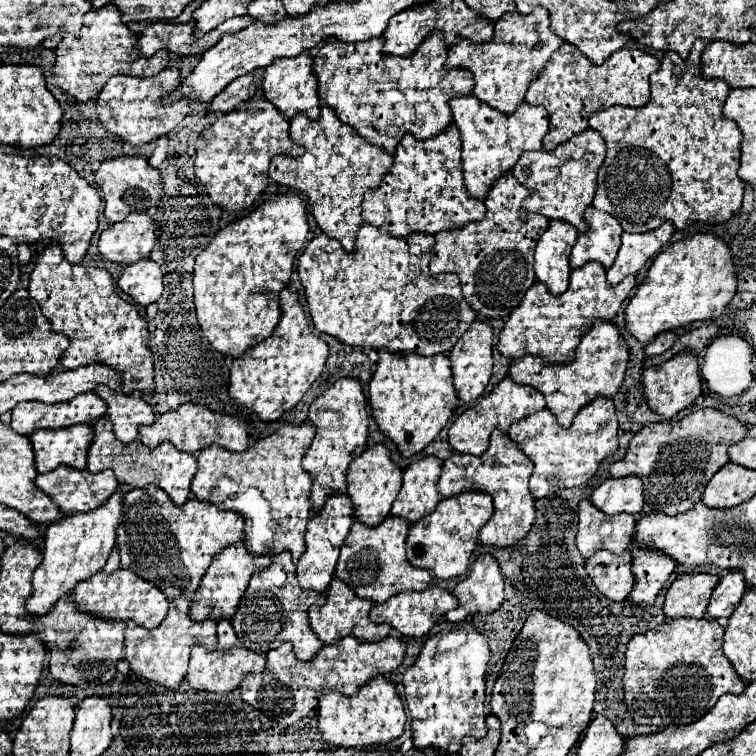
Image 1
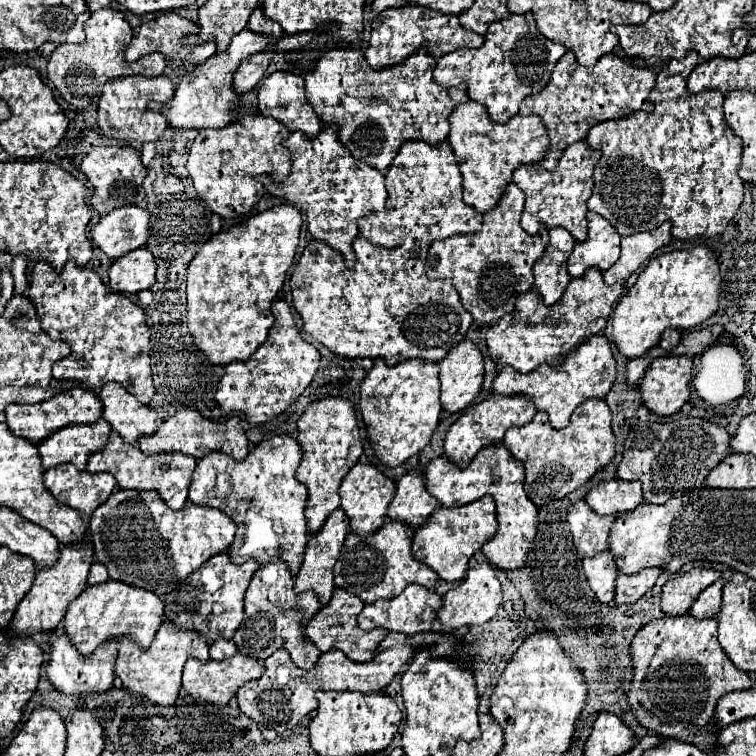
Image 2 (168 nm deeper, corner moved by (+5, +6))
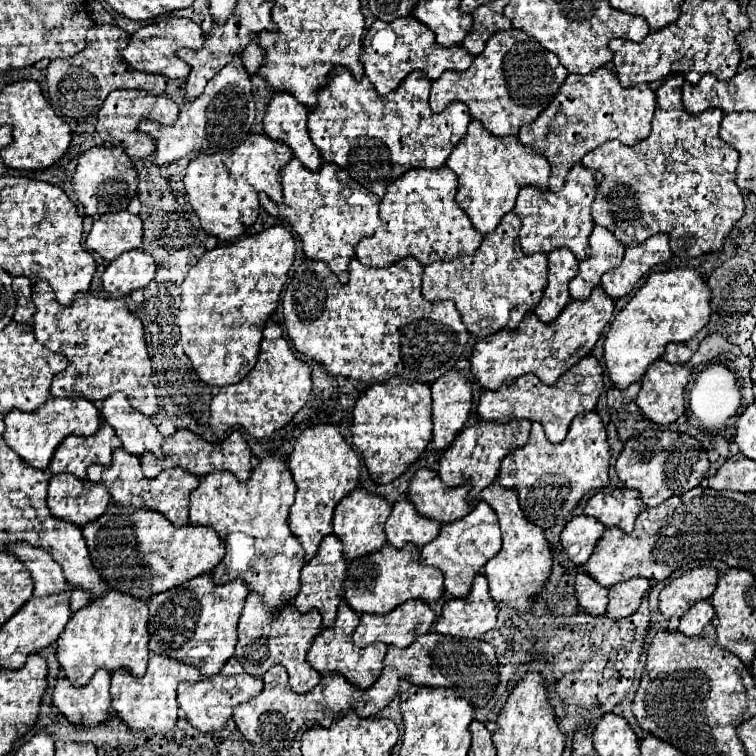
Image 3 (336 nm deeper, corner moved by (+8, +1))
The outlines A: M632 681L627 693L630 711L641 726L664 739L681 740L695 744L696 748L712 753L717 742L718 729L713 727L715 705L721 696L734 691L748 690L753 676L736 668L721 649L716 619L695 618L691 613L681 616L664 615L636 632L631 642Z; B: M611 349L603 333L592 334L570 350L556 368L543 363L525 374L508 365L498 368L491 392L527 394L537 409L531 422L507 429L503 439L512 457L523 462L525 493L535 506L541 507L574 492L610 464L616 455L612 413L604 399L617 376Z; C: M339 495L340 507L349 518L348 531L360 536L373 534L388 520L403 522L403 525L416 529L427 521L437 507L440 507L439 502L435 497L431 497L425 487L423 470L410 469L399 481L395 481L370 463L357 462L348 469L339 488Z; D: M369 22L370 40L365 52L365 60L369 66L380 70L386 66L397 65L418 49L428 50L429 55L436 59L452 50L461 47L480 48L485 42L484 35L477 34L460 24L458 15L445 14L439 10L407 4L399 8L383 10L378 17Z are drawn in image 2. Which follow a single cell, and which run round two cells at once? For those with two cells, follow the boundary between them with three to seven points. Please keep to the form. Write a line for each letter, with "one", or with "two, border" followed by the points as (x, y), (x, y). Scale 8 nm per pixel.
A: one
B: two, border (603, 399), (585, 399), (562, 428), (553, 427), (545, 412), (537, 411)
C: two, border (396, 481), (394, 493), (386, 510), (386, 515), (389, 519)
D: one

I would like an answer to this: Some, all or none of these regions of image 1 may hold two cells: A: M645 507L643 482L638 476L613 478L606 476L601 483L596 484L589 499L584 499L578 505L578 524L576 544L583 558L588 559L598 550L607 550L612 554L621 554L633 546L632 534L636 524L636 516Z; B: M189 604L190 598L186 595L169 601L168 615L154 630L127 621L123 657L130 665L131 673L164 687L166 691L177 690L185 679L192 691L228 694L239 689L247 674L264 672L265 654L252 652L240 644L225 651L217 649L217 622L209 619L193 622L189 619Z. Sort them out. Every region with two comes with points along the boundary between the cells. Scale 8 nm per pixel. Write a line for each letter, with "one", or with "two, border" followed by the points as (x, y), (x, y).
A: two, border (589, 499), (598, 509), (608, 515), (624, 512), (635, 516)
B: two, border (217, 649), (208, 650), (202, 644), (196, 644), (190, 650), (185, 678)

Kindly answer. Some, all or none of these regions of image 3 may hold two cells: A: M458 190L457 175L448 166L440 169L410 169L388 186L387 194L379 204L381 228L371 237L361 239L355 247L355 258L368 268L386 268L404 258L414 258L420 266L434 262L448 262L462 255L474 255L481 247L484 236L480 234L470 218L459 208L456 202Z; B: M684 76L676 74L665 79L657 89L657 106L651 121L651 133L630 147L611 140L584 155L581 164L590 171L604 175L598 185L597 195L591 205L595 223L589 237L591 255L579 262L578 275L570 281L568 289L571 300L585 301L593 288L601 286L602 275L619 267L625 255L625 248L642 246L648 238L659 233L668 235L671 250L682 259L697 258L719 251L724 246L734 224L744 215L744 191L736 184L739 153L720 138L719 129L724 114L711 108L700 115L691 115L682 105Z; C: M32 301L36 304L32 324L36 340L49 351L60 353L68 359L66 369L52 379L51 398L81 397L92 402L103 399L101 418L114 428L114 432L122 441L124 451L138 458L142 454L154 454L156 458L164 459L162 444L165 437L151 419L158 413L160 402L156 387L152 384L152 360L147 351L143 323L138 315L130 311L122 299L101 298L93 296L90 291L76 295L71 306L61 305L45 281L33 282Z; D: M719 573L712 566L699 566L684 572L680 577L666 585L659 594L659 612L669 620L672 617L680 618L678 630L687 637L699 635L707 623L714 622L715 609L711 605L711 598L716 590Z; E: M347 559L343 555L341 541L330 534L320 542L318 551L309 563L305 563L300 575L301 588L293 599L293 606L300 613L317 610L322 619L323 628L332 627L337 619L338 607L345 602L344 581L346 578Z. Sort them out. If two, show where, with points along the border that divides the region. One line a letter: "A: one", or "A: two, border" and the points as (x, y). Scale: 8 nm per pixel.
A: one
B: two, border (595, 225), (598, 224), (606, 228), (624, 248)
C: two, border (103, 399), (119, 391), (136, 409), (150, 418)
D: two, border (710, 600), (698, 600), (681, 618)
E: one

